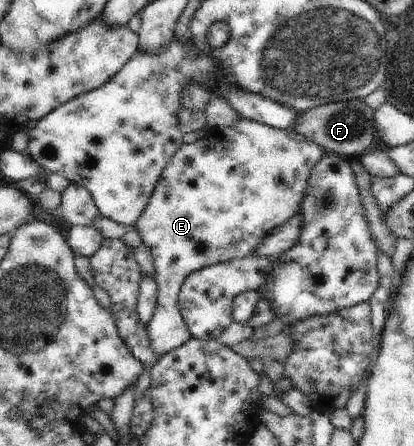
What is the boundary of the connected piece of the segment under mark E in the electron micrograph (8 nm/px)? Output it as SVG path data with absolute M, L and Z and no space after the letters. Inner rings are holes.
M243 118L236 123L234 127L214 127L207 133L207 135L194 143L183 143L181 145L181 148L177 150L173 155L173 158L169 160L165 170L161 173L161 178L159 179L157 186L153 189L145 210L141 213L135 226L133 226L139 231L142 242L149 246L149 250L151 250L151 254L153 255L156 270L156 275L154 276L154 281L158 286L156 307L146 328L148 331L148 337L150 338L151 348L156 354L157 359L160 359L168 352L183 346L183 344L192 337L189 328L187 328L187 325L183 320L178 303L178 294L180 293L183 281L192 272L202 269L203 267L226 263L231 259L244 259L245 257L250 257L258 250L260 244L264 241L264 238L268 236L269 232L276 229L278 226L285 224L288 220L291 220L291 218L293 218L297 213L301 214L310 174L312 173L313 167L324 157L324 155L325 152L320 146L307 140L304 136L296 135L293 130L276 129L264 125L263 123Z

